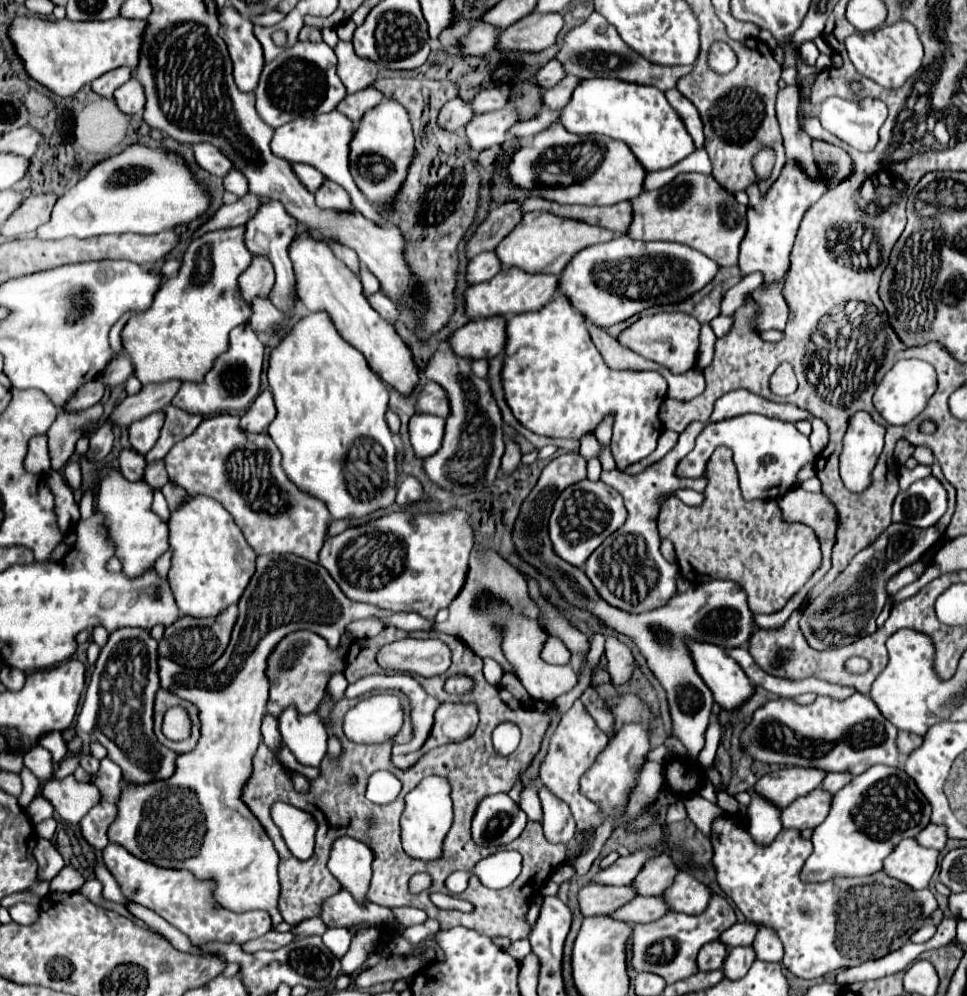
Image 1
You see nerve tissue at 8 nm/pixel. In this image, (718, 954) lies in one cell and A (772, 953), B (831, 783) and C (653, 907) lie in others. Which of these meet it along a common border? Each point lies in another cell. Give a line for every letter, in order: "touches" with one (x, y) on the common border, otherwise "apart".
A: apart
B: apart
C: apart

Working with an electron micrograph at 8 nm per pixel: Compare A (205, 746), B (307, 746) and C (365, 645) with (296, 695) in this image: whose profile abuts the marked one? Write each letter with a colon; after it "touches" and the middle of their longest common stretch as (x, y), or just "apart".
A: touches (273, 650)
B: touches (297, 710)
C: touches (346, 660)

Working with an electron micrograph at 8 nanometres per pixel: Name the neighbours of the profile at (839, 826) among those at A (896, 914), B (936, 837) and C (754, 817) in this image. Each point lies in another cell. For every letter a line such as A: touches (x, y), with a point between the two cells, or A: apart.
A: touches (829, 879)
B: touches (922, 830)
C: apart

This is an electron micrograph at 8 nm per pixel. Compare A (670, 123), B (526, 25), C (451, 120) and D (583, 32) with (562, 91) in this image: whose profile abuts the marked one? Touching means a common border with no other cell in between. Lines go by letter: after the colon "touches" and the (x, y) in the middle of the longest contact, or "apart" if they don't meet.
A: touches (572, 94)
B: apart
C: apart
D: touches (575, 75)

